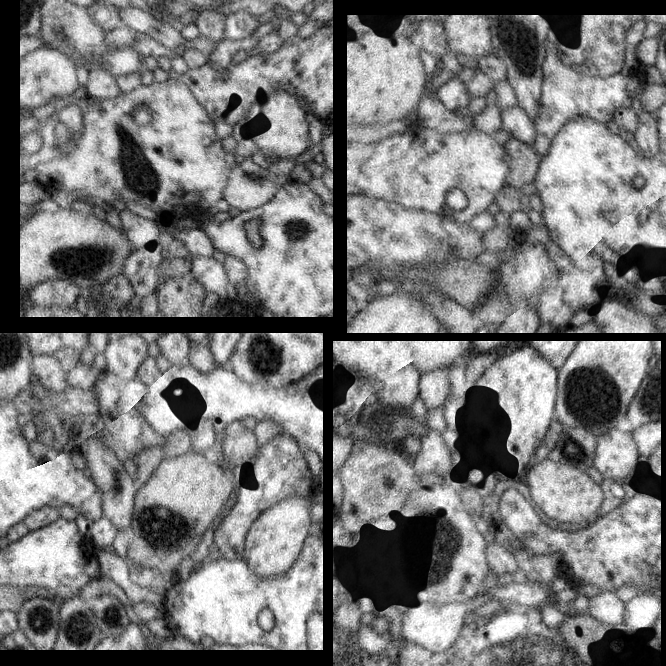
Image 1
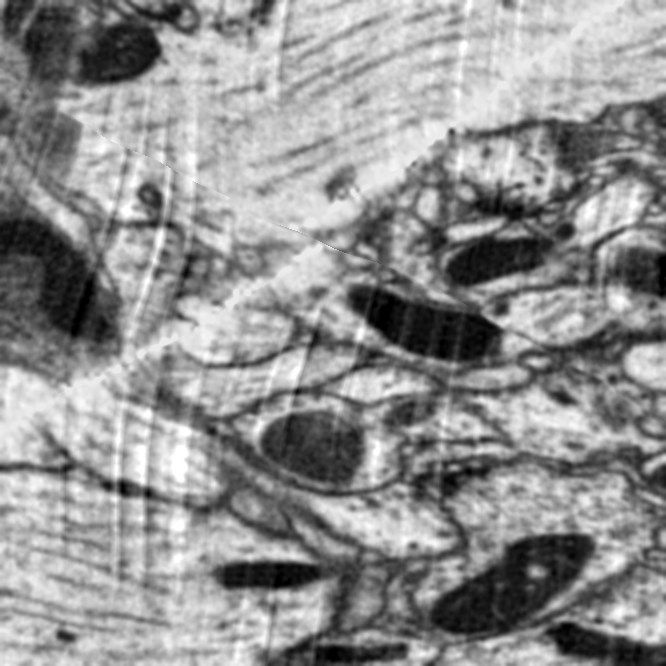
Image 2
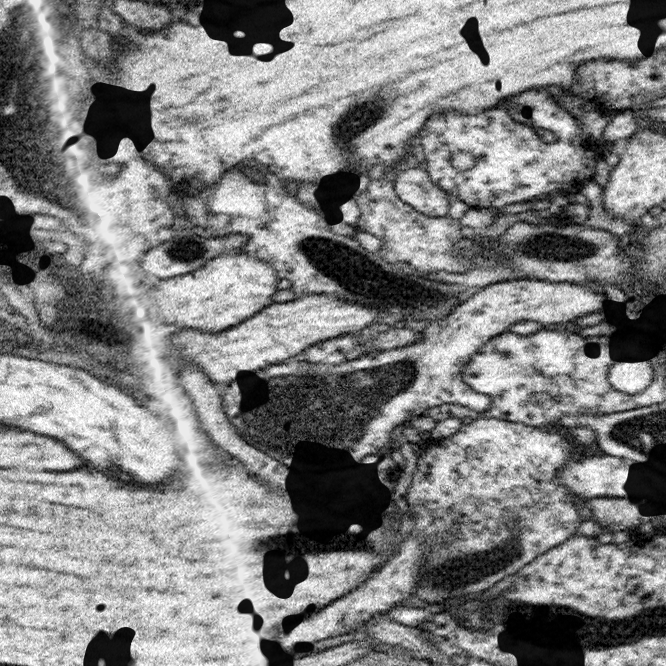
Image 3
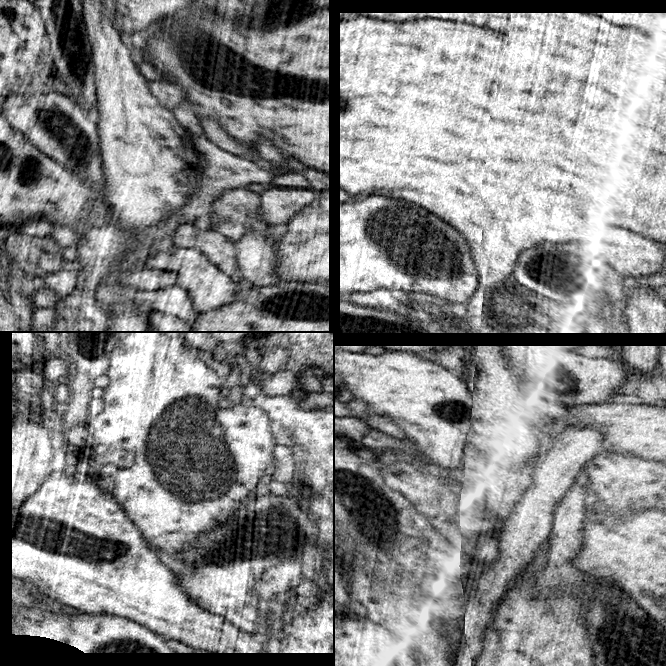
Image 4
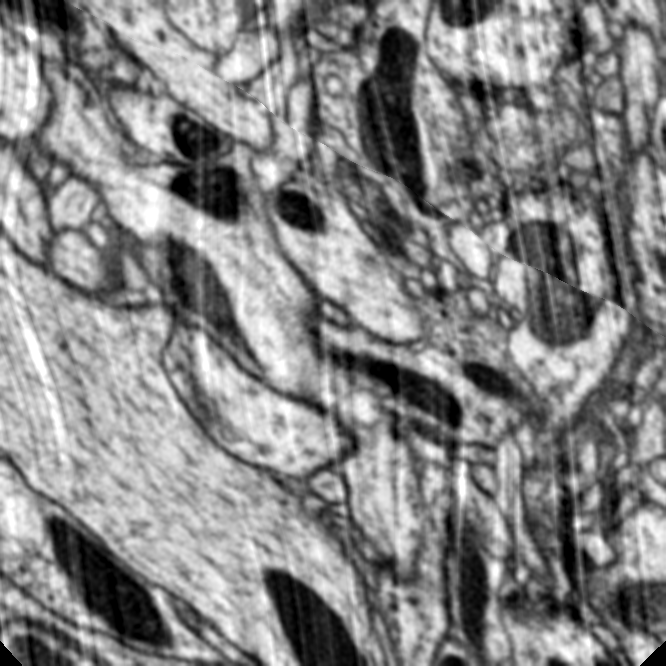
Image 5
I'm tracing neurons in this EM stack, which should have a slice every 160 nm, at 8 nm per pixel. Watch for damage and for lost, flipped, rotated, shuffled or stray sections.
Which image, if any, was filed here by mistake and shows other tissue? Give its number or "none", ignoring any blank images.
1

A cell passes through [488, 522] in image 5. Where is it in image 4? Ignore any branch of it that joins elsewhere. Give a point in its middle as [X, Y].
[213, 291]

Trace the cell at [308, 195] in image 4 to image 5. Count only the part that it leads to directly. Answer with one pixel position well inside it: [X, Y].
[324, 484]

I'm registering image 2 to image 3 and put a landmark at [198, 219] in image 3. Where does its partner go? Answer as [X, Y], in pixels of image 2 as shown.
[226, 272]

